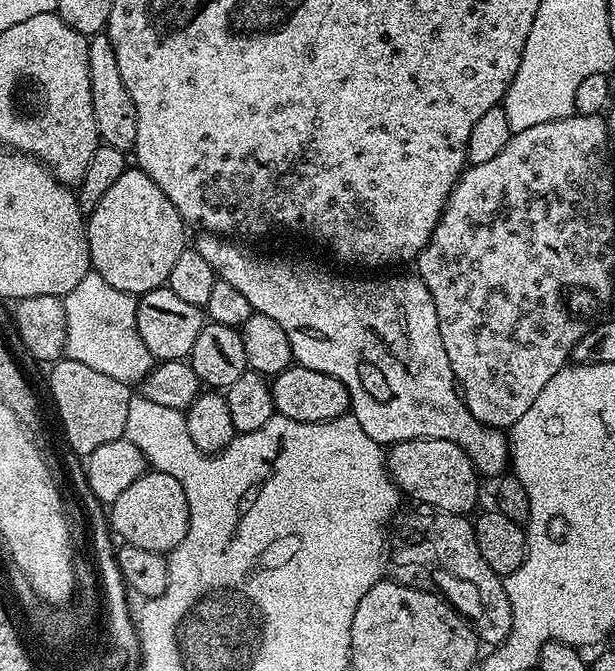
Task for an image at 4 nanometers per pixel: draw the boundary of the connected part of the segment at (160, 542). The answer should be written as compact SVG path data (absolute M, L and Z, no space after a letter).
M155 470L145 471L110 505L113 533L123 543L142 546L142 550L171 552L178 542L182 542L182 538L186 538L189 522L190 506L186 502L186 490L182 490L182 485L175 478L170 478L170 474Z

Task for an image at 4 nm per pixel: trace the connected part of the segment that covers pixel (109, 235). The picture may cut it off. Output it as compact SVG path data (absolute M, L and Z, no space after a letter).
M139 166L125 167L122 178L106 190L106 195L102 202L87 217L88 225L88 245L90 246L90 258L92 268L114 290L131 292L133 296L139 298L145 292L155 288L163 288L170 278L170 270L174 270L174 262L178 262L178 254L182 254L186 247L184 241L184 231L186 225L184 219L174 210L174 202L154 186L154 178L150 178Z

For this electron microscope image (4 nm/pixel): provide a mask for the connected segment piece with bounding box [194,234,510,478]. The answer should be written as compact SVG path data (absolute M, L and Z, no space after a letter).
M215 234L197 236L200 237L194 241L195 250L198 254L202 254L202 258L206 258L206 262L210 262L210 266L216 271L217 277L222 282L230 282L230 286L235 286L246 297L246 302L250 302L253 312L266 314L266 318L274 318L274 322L278 322L278 326L282 326L286 338L290 338L293 361L299 367L318 370L322 374L330 374L334 378L338 378L338 382L342 382L342 386L346 386L350 415L358 418L358 426L362 426L362 430L366 430L366 434L370 438L374 438L376 444L391 446L407 440L445 440L446 442L454 442L468 455L470 462L481 477L493 476L493 478L499 478L509 471L509 437L501 429L491 428L482 422L478 422L478 418L474 418L474 414L470 414L470 410L464 405L464 397L458 387L456 375L452 372L450 358L446 358L446 346L442 346L442 330L438 330L438 310L434 310L434 298L430 298L430 290L426 290L426 286L421 282L419 275L384 276L388 274L380 274L377 275L380 276L377 280L351 280L348 276L331 276L328 272L319 272L316 268L307 268L306 265L295 264L292 260L275 260L272 256L255 256L252 252L243 252L236 245L239 243L222 236Z

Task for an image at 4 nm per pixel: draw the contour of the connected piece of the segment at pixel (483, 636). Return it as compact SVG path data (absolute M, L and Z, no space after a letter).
M421 504L413 509L400 524L404 545L394 549L393 552L391 549L390 552L393 572L391 575L399 583L411 585L419 568L424 572L430 571L431 568L445 568L450 575L473 584L477 594L480 595L480 604L484 607L484 629L482 627L479 629L479 639L488 646L503 644L512 632L510 598L506 598L502 577L494 570L490 570L486 558L482 558L482 550L478 550L473 521L467 515L444 512L441 508L431 508L428 504Z

